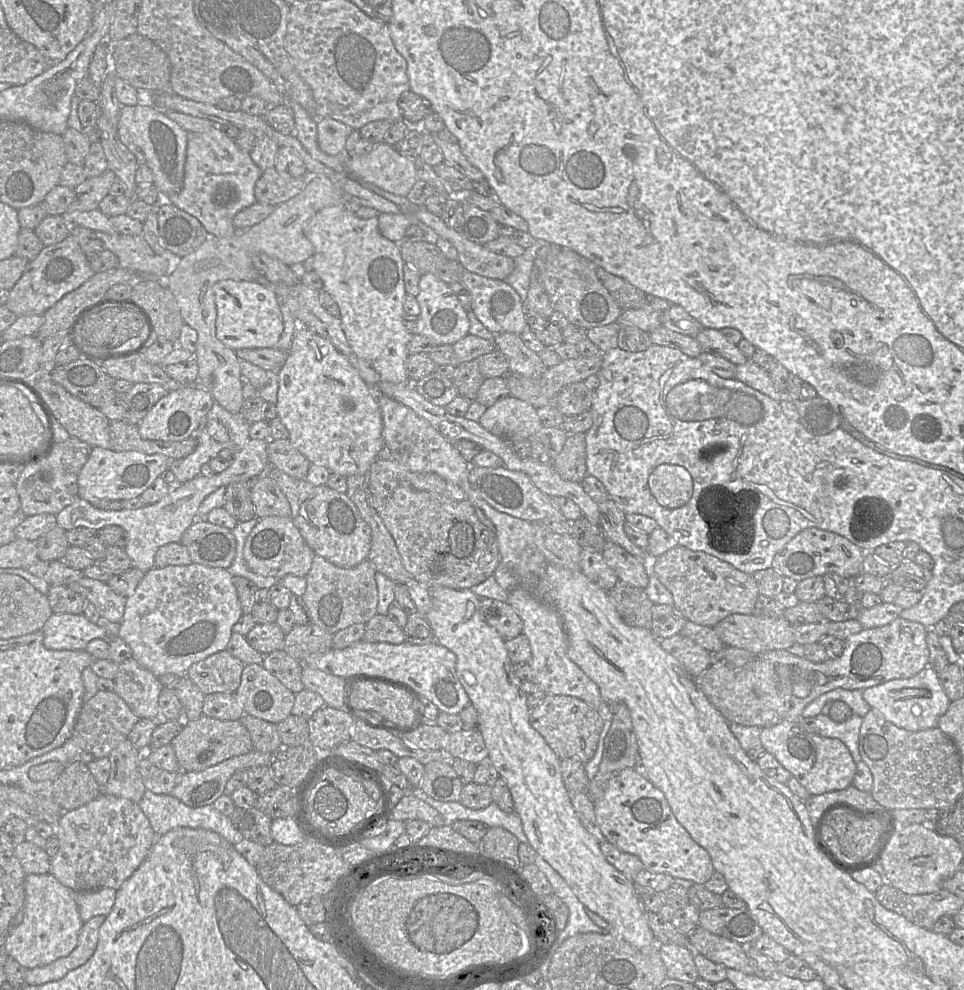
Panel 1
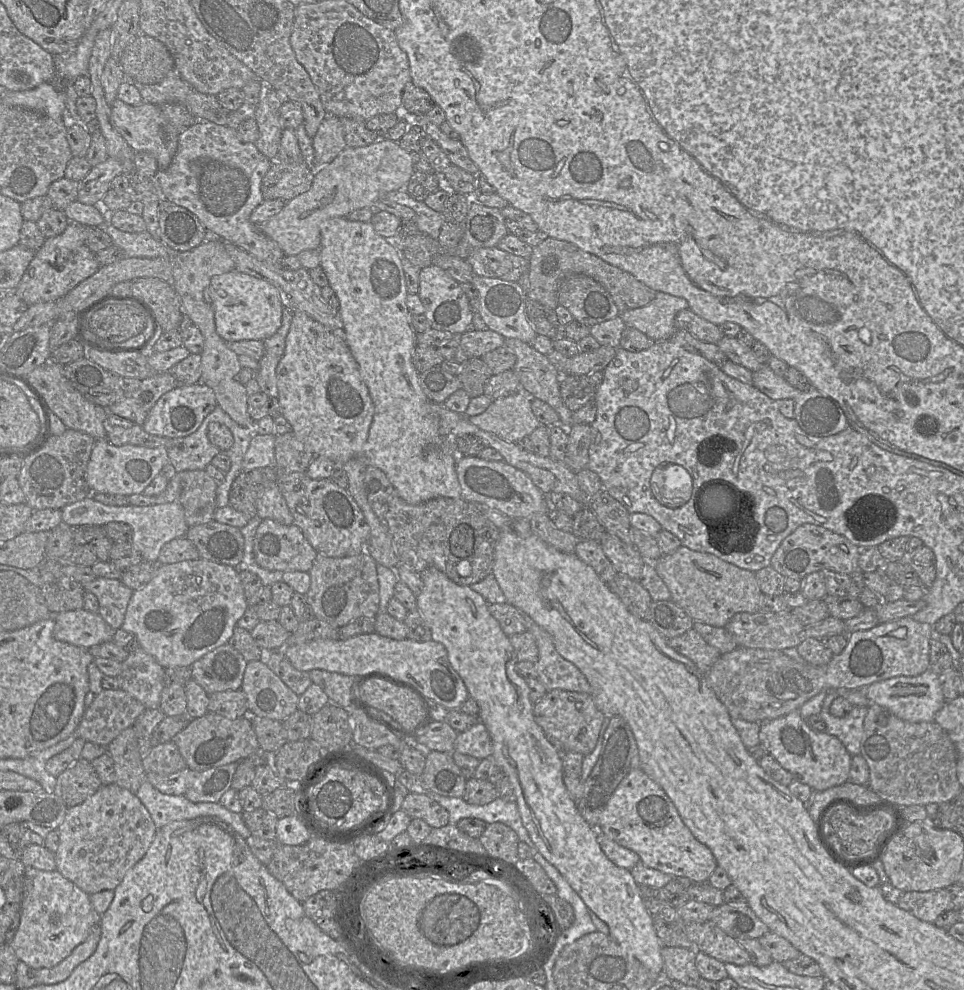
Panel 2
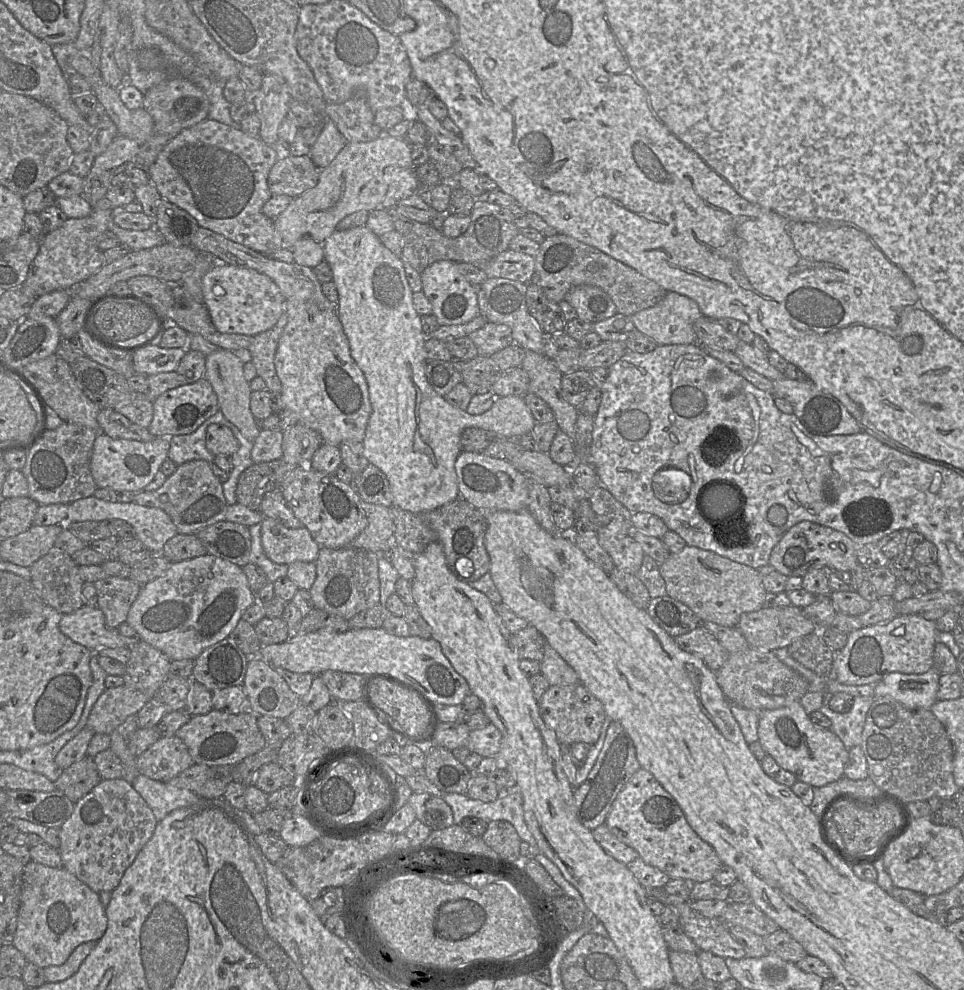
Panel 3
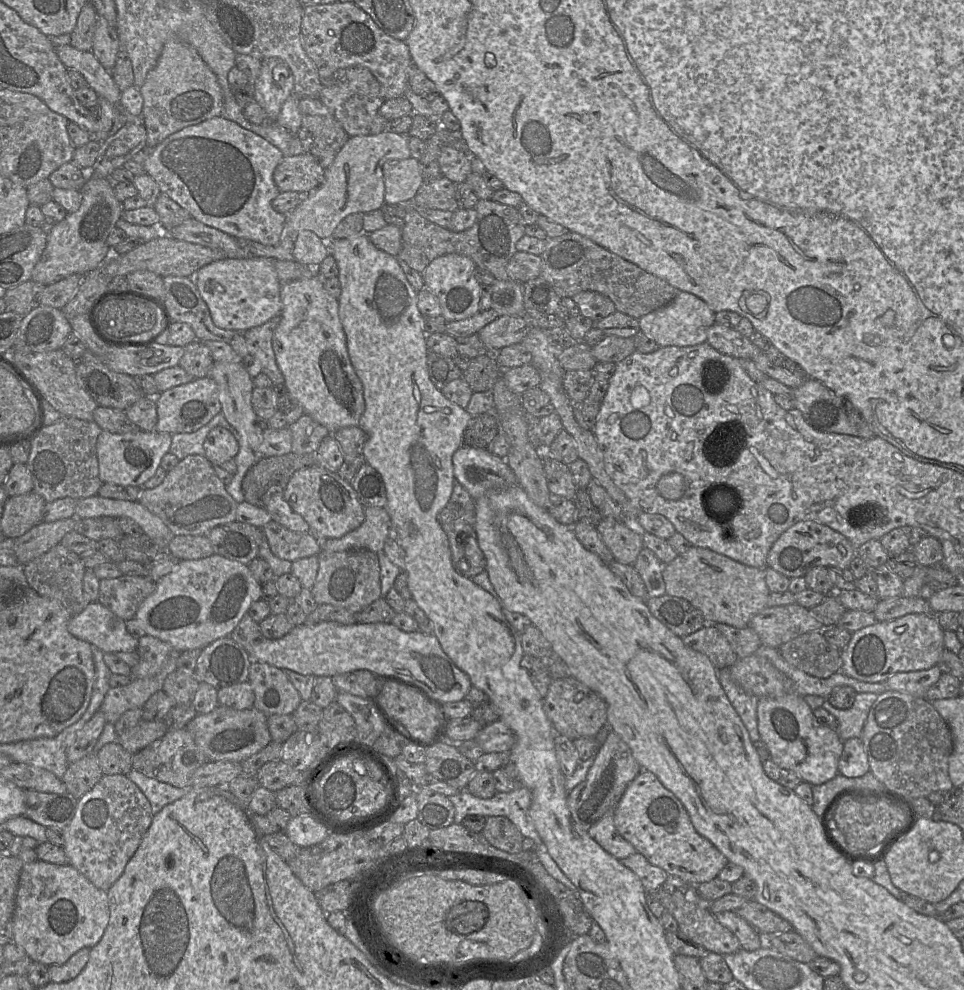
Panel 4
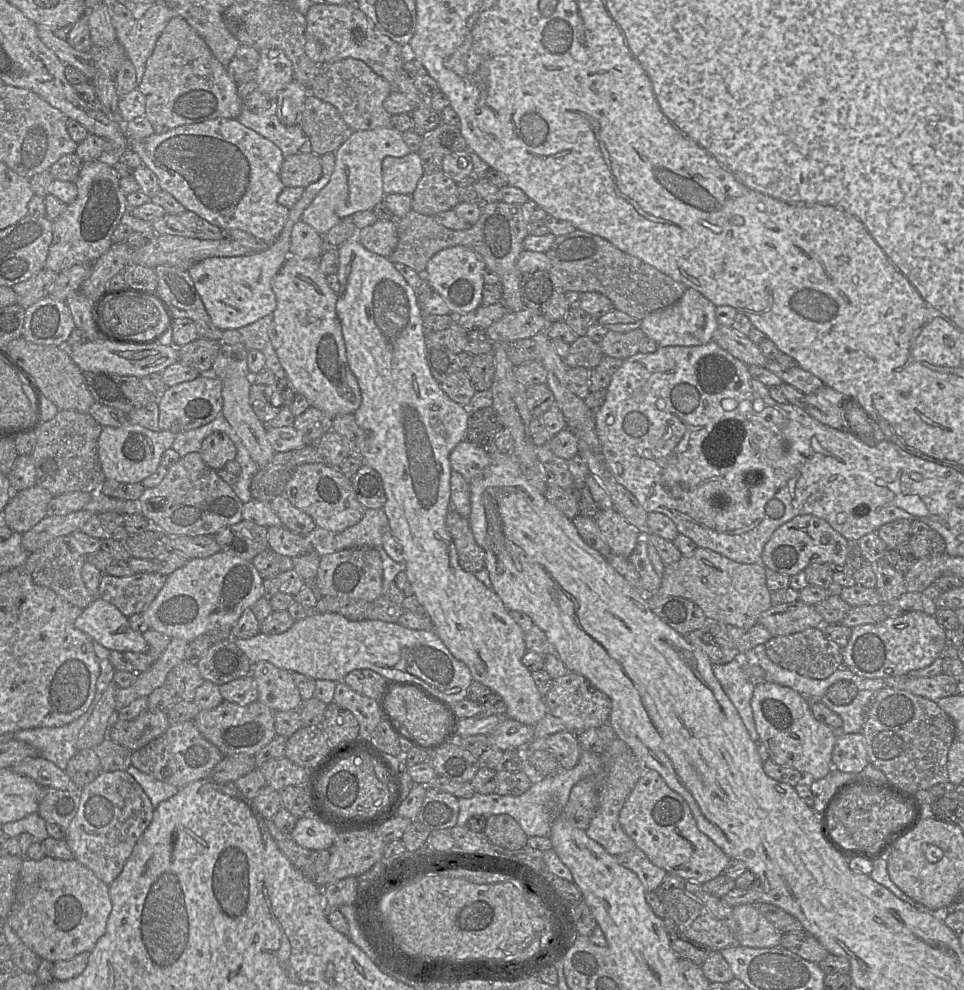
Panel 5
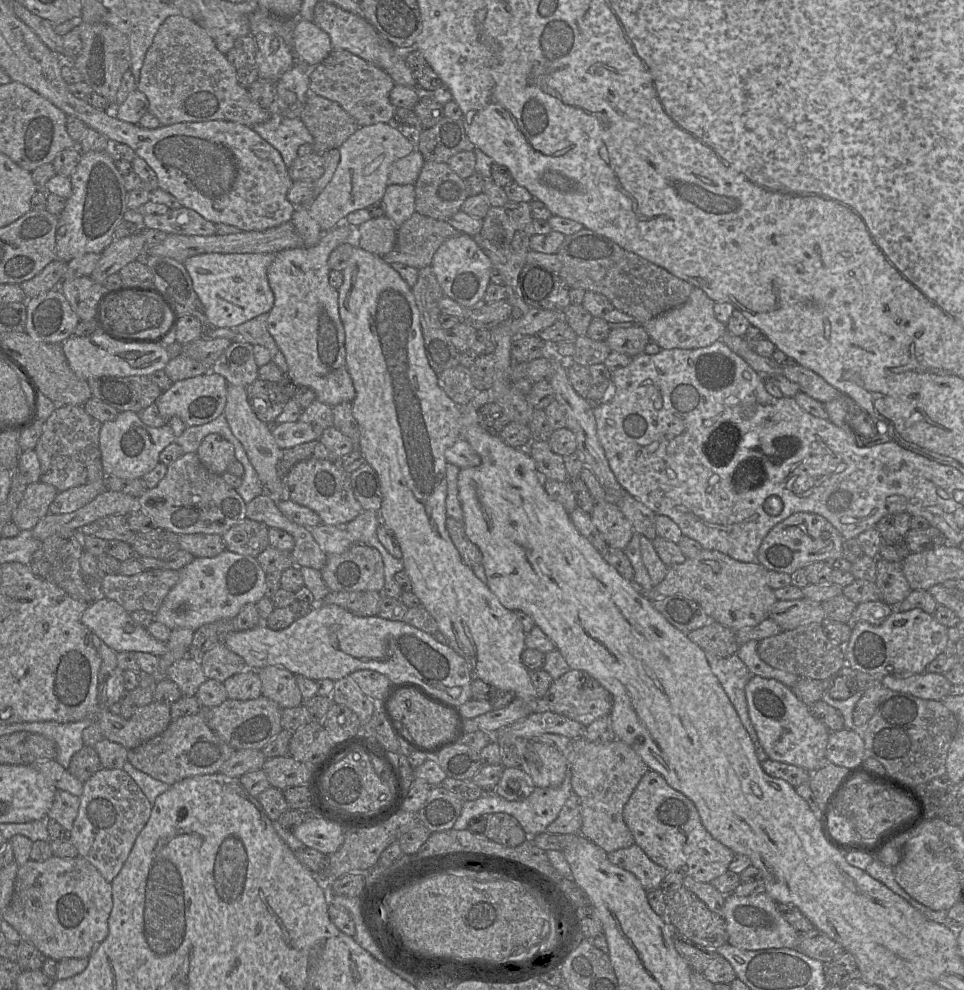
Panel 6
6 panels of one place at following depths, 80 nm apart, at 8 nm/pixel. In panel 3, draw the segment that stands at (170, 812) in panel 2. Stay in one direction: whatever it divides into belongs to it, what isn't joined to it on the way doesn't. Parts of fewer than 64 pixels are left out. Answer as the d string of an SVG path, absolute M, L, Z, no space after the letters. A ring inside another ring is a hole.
M138 774L131 784L148 804L157 821L175 809L193 806L202 799L193 791L153 780L143 774Z

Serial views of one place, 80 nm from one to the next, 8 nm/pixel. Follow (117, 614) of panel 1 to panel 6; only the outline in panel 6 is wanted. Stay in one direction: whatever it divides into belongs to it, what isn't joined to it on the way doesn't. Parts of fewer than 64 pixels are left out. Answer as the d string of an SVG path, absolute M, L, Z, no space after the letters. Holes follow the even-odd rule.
M144 570L140 574L103 575L99 596L120 604L128 613L145 610L155 614L180 578L177 570Z

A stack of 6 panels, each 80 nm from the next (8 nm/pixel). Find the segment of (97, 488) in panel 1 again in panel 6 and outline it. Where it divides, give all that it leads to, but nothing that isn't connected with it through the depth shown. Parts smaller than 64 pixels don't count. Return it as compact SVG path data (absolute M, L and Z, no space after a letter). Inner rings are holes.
M120 412L115 420L104 422L100 430L99 443L104 474L122 479L142 478L160 462L161 451L175 441L176 437L168 423L154 428L144 424L135 412Z

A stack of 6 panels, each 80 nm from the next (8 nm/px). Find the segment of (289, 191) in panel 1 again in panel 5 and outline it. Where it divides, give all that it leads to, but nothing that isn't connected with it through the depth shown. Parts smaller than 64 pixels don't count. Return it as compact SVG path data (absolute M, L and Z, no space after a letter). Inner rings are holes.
M300 153L285 157L280 169L280 179L285 188L303 187L318 181L322 176L320 156Z

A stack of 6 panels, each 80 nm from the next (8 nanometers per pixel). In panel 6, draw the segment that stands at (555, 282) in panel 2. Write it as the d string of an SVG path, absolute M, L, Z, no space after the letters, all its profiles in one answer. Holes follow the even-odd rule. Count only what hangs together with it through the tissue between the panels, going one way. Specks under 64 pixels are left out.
M588 228L565 236L556 254L562 262L558 274L570 288L581 288L606 296L615 309L633 316L641 324L684 304L694 287L663 267Z

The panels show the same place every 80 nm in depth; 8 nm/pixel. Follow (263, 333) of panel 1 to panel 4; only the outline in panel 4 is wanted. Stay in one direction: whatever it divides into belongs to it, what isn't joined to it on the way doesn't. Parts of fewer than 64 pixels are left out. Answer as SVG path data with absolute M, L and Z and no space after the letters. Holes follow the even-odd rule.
M249 256L213 261L194 273L194 283L206 303L213 323L225 330L244 332L263 325L282 310L276 259Z

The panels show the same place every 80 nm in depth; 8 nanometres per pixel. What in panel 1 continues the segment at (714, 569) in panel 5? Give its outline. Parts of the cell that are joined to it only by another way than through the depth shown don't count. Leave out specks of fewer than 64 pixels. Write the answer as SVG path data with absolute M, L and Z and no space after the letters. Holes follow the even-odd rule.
M678 544L663 555L652 559L649 569L670 591L673 606L687 621L714 627L732 614L754 612L759 592L753 576L708 553L692 551Z

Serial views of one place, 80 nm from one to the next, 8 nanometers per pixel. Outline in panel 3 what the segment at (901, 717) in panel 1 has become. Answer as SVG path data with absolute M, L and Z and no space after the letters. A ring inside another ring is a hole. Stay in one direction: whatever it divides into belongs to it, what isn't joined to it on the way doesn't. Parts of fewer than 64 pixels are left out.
M931 668L923 674L893 672L874 685L874 697L889 697L908 710L930 709L937 701L939 674Z

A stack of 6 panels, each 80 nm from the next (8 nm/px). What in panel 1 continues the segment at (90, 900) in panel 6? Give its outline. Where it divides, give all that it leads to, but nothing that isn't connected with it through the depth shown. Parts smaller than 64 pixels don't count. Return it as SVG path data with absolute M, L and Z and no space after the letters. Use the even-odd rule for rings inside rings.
M50 873L26 875L24 918L6 938L3 949L7 955L27 969L43 967L68 956L76 947L84 924L74 892L76 891L61 884Z

